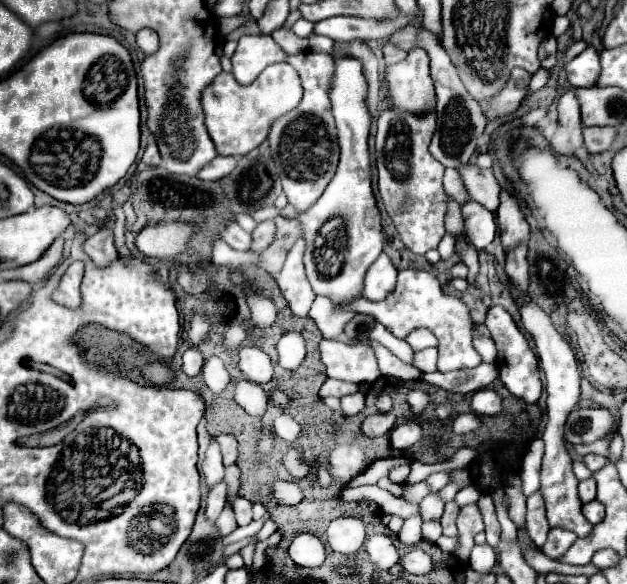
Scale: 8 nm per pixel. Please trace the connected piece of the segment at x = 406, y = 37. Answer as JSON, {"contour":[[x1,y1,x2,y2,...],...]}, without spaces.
{"contour":[[410,25,400,27,396,33,390,35,388,39,392,45,400,47,404,51,412,49,412,47,424,47,430,55,430,75,436,87,436,113,438,113,438,129,432,137,430,143,430,153,444,165,444,167,460,167,464,163,470,161,474,147,478,143,478,137,484,133,486,129,486,117,482,113,482,107,478,101,474,101,470,97,470,93,464,89,456,67,452,65,450,57,446,55,446,51,442,49,442,45,432,37,430,31,426,31,424,27,418,31]]}

